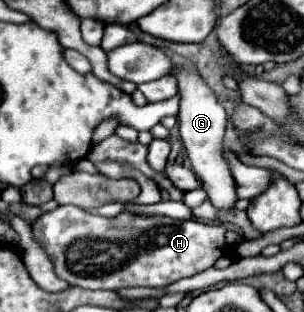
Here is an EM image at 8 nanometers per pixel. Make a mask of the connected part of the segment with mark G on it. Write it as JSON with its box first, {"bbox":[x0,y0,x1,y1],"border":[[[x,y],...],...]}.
{"bbox":[177,68,237,210],"border":[[[181,68],[177,72],[179,80],[179,92],[181,92],[181,108],[179,108],[179,132],[181,140],[185,144],[187,156],[191,160],[191,166],[199,180],[203,182],[203,190],[207,192],[211,204],[219,210],[229,210],[233,208],[233,202],[237,200],[235,196],[235,186],[231,172],[227,168],[227,162],[223,158],[223,134],[225,134],[225,124],[227,124],[227,114],[225,110],[217,104],[213,90],[193,72]]]}

